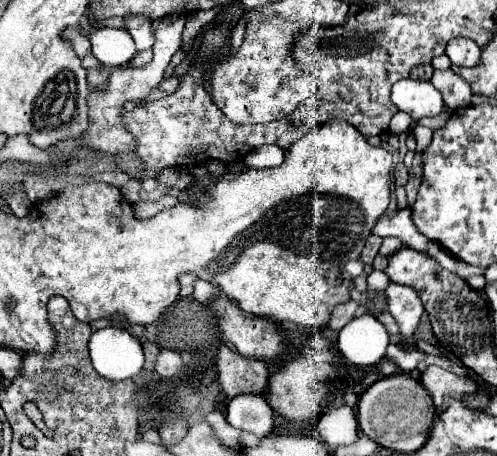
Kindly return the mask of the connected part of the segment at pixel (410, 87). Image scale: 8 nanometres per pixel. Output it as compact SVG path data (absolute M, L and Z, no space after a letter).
M410 78L394 84L392 102L416 122L424 116L436 116L444 108L440 92L430 82Z

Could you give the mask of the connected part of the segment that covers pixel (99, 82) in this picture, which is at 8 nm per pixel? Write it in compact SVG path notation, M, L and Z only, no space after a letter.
M88 68L88 86L92 90L104 90L104 84L108 84L108 74L110 70L104 68Z

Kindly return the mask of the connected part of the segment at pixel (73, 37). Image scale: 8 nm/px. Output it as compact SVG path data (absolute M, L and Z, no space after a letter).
M66 30L64 32L64 40L68 40L76 52L78 58L84 58L86 52L90 52L90 40L84 32L78 32L78 30Z

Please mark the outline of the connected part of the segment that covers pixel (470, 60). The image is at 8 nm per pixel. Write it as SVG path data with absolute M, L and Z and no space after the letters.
M452 38L446 46L446 56L456 66L476 66L480 60L480 46L468 38Z

